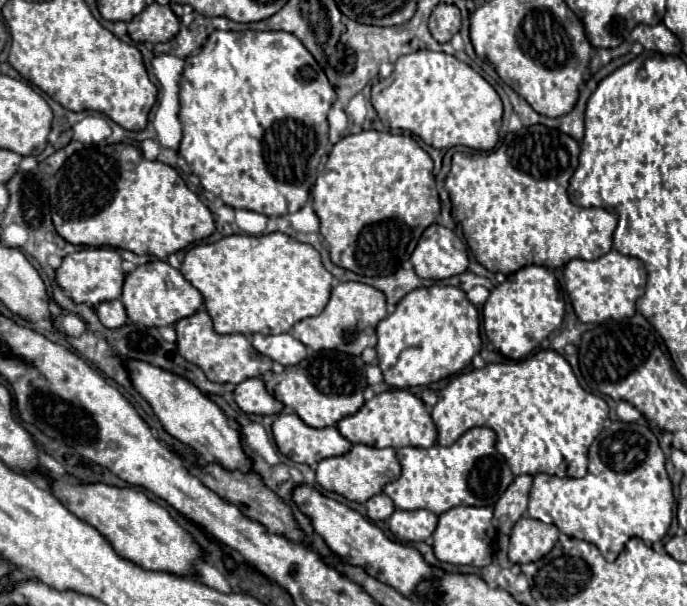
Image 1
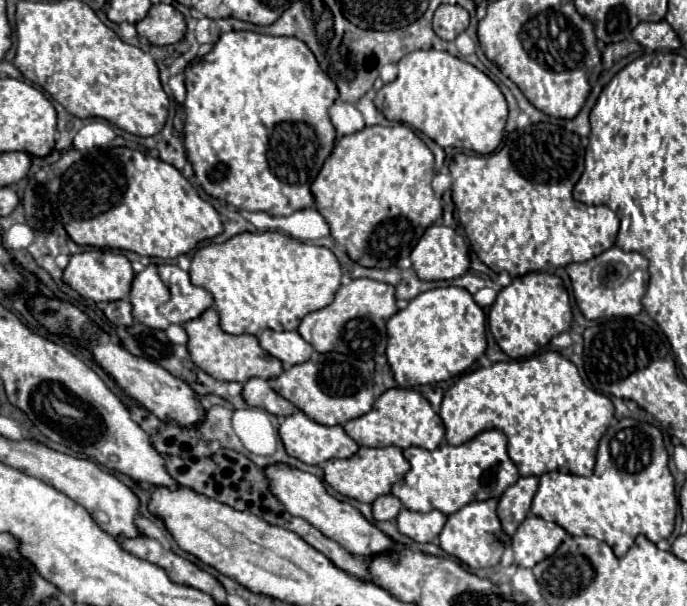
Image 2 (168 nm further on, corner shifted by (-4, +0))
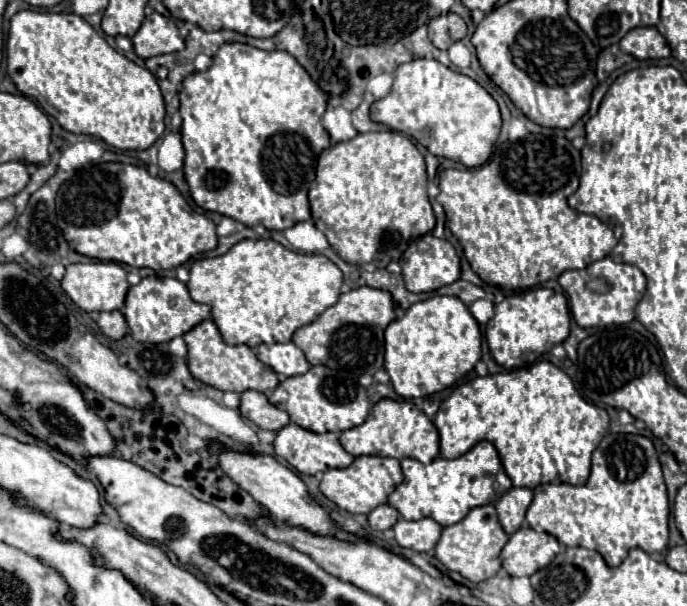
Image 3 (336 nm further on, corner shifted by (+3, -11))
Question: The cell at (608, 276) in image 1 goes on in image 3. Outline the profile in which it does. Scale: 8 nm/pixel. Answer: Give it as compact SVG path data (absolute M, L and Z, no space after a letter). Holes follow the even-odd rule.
M605 256L603 260L597 260L589 264L583 270L567 270L559 276L559 284L569 296L571 304L571 314L575 322L581 328L591 328L591 326L609 326L609 324L627 324L635 318L635 306L643 296L643 276L639 274L637 266L631 264L617 264L613 262L611 256ZM603 276L607 282L613 284L611 292L607 294L593 294L585 288L585 282L591 278Z

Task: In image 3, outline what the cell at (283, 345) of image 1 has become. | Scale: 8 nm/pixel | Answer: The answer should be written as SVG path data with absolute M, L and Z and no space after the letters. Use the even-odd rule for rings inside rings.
M293 342L259 344L255 348L255 354L263 364L273 368L281 376L305 374L311 368L311 364L305 360L305 354Z

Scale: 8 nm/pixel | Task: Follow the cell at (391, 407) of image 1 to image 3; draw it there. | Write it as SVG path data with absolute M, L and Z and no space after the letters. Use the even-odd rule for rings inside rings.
M379 400L367 420L361 426L345 430L339 436L341 446L351 456L391 456L397 460L415 458L423 464L429 464L439 454L439 434L435 424L409 400Z

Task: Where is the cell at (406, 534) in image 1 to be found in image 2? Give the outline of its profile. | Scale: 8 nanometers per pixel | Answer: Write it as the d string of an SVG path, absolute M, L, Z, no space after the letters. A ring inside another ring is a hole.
M402 509L400 515L396 517L396 521L398 521L398 529L402 535L406 535L418 543L430 543L430 541L436 541L436 537L440 535L440 531L446 523L446 515L440 511L416 513L416 511Z

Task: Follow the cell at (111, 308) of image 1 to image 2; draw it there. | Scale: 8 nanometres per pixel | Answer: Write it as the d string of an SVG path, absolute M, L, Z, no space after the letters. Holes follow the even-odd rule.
M120 299L120 301L112 301L106 305L104 309L104 315L114 323L114 325L132 325L132 305L130 301L126 299Z

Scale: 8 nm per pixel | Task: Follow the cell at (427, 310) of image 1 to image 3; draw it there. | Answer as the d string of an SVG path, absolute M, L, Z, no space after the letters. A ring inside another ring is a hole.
M433 296L413 304L403 318L393 320L385 330L385 370L391 376L393 390L403 398L419 398L441 392L471 372L481 360L481 330L469 308L455 296Z

